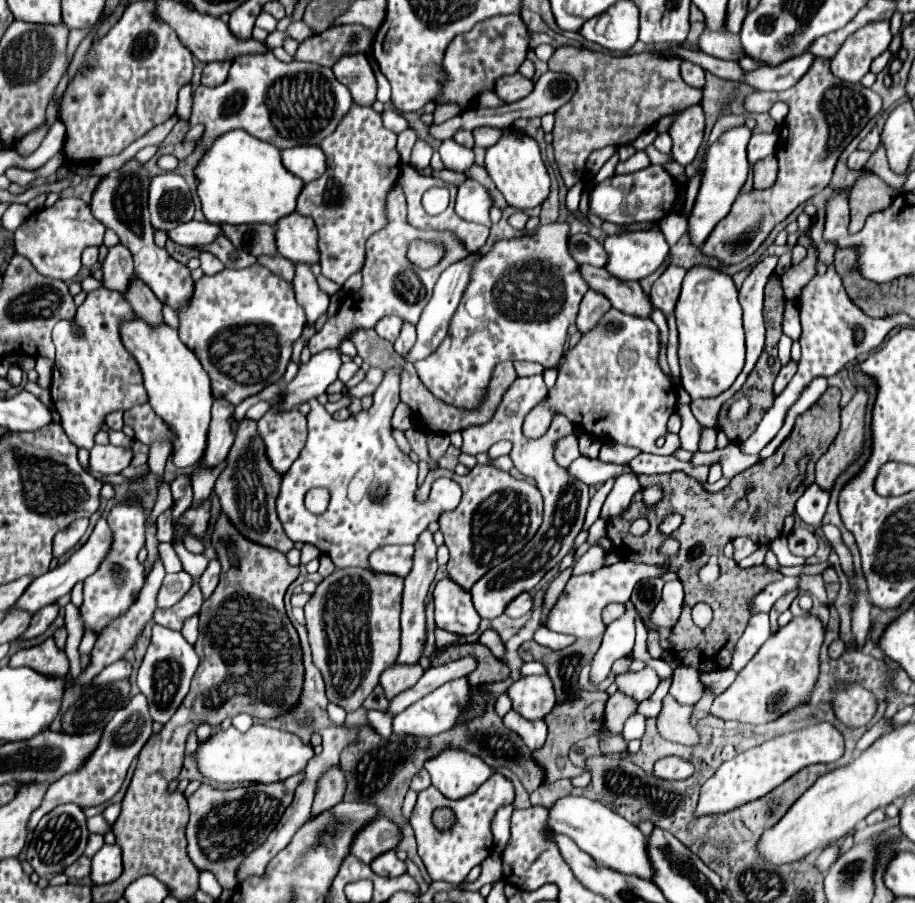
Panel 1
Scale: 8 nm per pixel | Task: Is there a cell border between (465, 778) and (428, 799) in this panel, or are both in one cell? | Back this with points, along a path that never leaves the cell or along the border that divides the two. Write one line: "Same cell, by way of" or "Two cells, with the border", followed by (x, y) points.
Two cells, with the border (432, 785), (447, 796), (447, 798), (458, 800), (475, 792), (481, 784), (484, 784), (489, 779), (492, 771)

